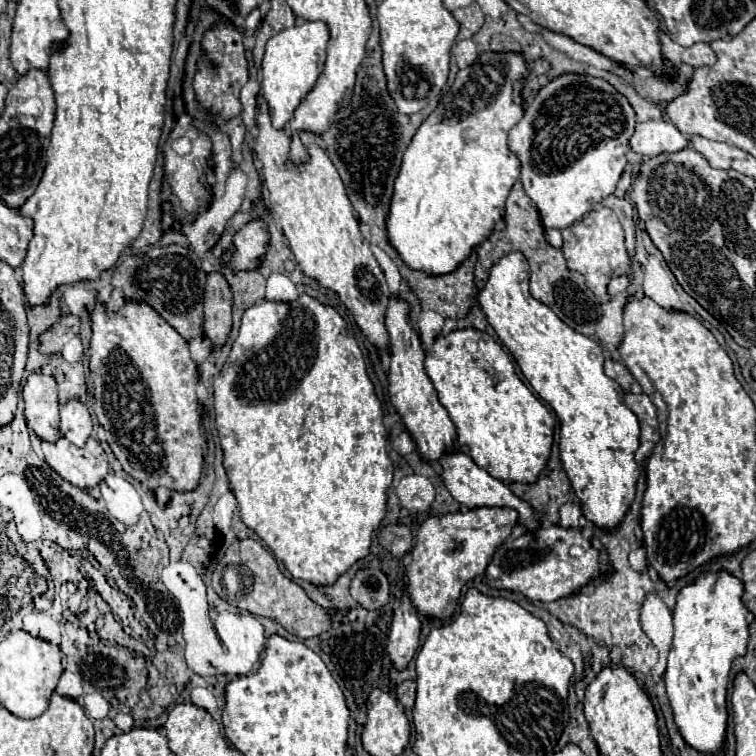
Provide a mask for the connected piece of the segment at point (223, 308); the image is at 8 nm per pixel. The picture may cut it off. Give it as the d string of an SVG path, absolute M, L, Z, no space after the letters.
M209 273L203 297L205 321L203 333L211 339L213 347L219 347L227 341L231 331L231 307L233 307L233 293L223 277L223 273Z

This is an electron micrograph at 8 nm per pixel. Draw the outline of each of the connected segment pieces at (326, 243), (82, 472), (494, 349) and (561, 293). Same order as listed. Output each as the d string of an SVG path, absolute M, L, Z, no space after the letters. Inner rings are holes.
M257 95L255 125L257 137L253 141L253 153L263 165L259 177L263 187L269 191L267 203L279 215L283 233L301 271L339 295L375 347L387 345L389 335L385 329L385 309L391 293L385 275L369 249L369 241L359 231L359 221L355 219L353 205L335 165L329 161L329 155L311 131L299 131L299 139L305 145L309 159L303 163L291 161L291 133L271 125L269 105L263 95Z
M63 435L53 443L39 437L35 437L35 441L39 443L37 449L45 463L73 485L91 489L109 471L107 455L101 443L93 437L89 437L83 447L69 443Z
M469 327L437 337L427 351L425 371L455 423L457 447L463 453L505 483L533 483L539 477L551 453L553 417L519 379L511 355L489 333ZM467 339L477 343L477 351L465 347Z
M515 183L515 187L511 189L509 197L507 197L507 205L505 205L505 229L503 231L493 231L489 235L489 239L485 239L479 249L477 249L477 277L475 277L475 285L481 289L487 281L487 273L489 267L503 255L503 253L511 253L511 251L521 251L527 257L527 263L531 267L531 295L537 297L539 301L543 301L545 305L549 305L557 317L561 321L565 321L569 327L573 327L575 331L587 335L587 337L595 337L595 323L601 315L601 305L597 301L597 297L593 295L593 291L585 285L585 279L581 273L577 271L569 271L565 265L565 257L559 249L551 247L545 241L543 235L543 223L541 223L541 215L535 207L535 203L531 201L531 197L523 191L521 183Z

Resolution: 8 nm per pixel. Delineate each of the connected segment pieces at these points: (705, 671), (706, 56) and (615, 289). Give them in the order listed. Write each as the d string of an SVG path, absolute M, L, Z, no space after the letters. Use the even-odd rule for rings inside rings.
M703 571L695 577L689 585L685 585L677 595L677 605L673 611L673 645L667 657L665 669L665 685L667 697L671 701L671 709L675 715L675 725L679 733L685 737L693 749L701 749L701 753L721 753L721 741L725 741L725 727L727 727L727 679L731 661L737 655L745 655L747 641L749 641L749 609L741 601L743 583L729 571Z
M697 43L697 45L687 47L681 53L681 59L683 63L689 63L693 67L701 67L701 65L713 65L717 61L717 55L709 43Z
M617 275L617 277L613 277L611 281L609 281L609 295L611 295L611 299L615 299L619 293L623 293L627 287L629 287L629 275Z

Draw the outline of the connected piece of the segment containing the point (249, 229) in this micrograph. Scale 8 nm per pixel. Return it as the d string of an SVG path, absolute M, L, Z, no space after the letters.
M251 221L243 229L239 229L233 237L235 255L233 255L233 269L255 269L257 259L267 251L269 233L263 221Z

